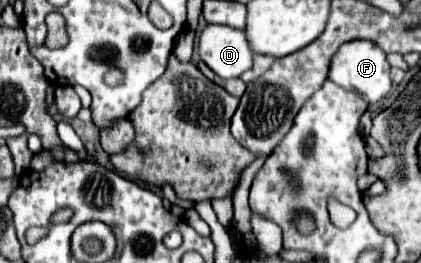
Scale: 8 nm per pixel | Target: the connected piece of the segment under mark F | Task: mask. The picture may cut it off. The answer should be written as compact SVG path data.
M366 39L350 41L338 49L338 53L332 59L328 79L342 85L348 91L358 91L360 97L364 97L366 103L376 103L380 101L392 87L390 83L390 63L386 53L374 43Z

